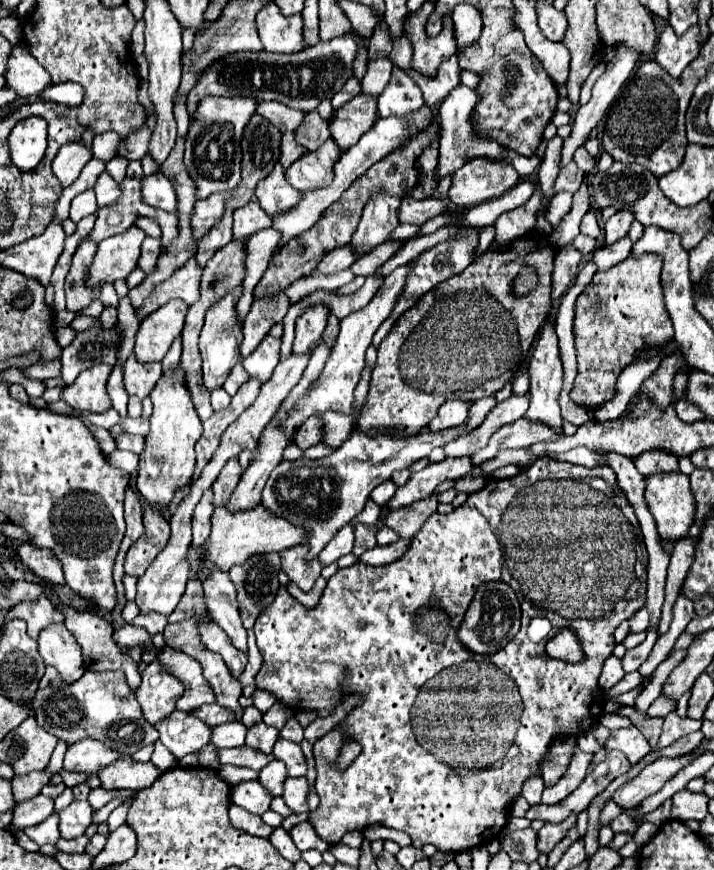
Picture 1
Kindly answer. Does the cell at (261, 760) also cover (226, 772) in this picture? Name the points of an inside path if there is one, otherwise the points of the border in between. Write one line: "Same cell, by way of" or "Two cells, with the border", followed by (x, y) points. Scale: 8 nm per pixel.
Two cells, with the border (221, 765), (233, 765), (236, 767), (250, 768), (255, 769), (257, 772), (259, 772)

